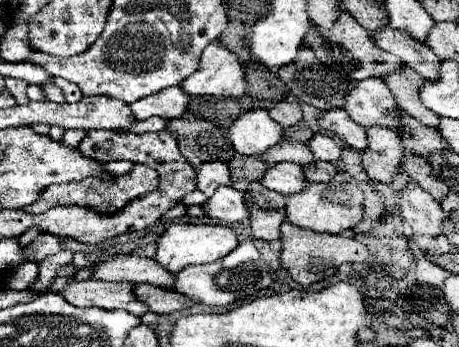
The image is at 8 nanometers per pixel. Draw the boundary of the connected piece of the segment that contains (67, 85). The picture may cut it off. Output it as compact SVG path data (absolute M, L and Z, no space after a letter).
M55 78L55 80L53 80L53 84L57 84L57 86L63 90L63 94L65 94L65 100L67 100L67 102L79 102L79 100L83 98L81 90L79 90L73 82L67 82L67 80L63 80L63 78Z

